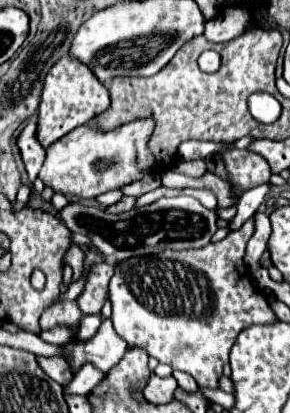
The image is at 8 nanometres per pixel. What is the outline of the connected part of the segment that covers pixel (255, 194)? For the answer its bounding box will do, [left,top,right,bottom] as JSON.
[227,184,269,232]

